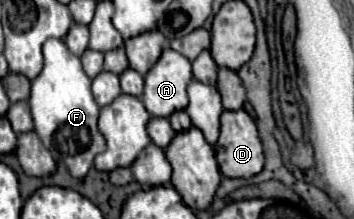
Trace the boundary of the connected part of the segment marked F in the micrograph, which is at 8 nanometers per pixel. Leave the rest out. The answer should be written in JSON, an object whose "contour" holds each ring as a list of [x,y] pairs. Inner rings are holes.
{"contour":[[[47,39],[43,43],[43,57],[43,71],[33,79],[29,97],[35,131],[53,157],[69,167],[73,177],[85,177],[95,155],[105,149],[105,139],[97,129],[99,105],[91,95],[91,79],[85,75],[81,59],[61,39]]]}

